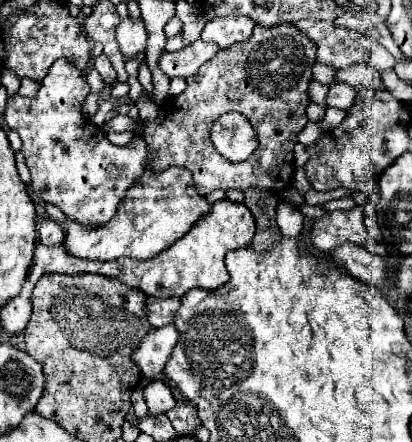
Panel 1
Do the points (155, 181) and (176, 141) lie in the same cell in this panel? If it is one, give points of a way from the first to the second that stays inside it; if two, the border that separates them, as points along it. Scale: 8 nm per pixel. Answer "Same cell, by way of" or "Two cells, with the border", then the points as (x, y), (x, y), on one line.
Two cells, with the border (147, 167), (153, 171), (164, 171), (173, 165), (187, 168), (193, 176), (196, 190), (204, 197)

